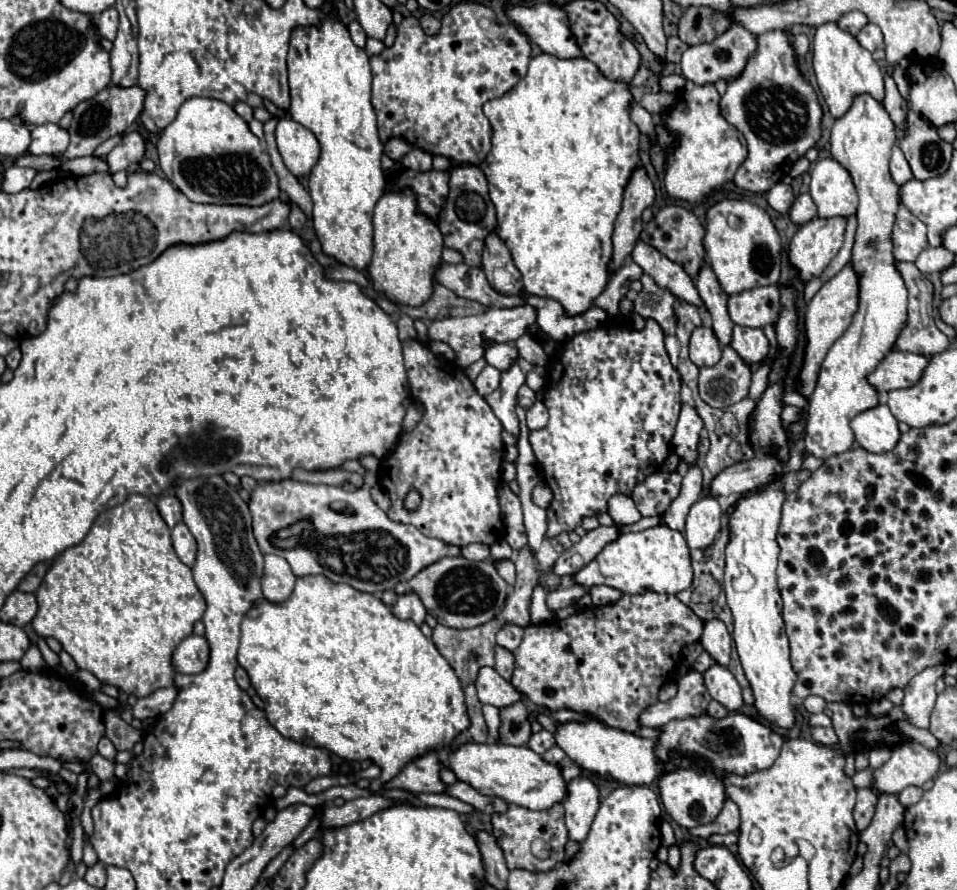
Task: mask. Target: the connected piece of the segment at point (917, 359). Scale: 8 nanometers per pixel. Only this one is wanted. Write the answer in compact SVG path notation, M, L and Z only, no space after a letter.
M891 350L879 362L879 366L867 376L867 382L879 394L885 394L897 388L909 388L921 378L925 366L927 366L927 358L921 354Z

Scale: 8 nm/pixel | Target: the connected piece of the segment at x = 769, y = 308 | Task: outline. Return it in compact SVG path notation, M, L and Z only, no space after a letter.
M757 286L731 294L727 300L729 316L739 326L763 328L765 324L775 324L779 318L779 290L777 286Z

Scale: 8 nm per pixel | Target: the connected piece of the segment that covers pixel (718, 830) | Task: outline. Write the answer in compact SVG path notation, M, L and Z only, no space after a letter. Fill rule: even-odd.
M725 800L725 806L721 810L721 814L711 822L711 824L703 824L697 826L693 830L689 830L695 838L703 838L707 840L713 834L727 834L727 832L737 832L739 830L739 808L735 806L733 800Z

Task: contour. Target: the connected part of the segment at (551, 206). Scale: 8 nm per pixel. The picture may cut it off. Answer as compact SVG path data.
M537 54L531 58L527 74L507 94L483 104L483 112L489 118L491 128L493 128L493 138L491 138L493 148L489 150L487 158L479 164L479 168L483 170L487 182L489 182L489 198L497 210L497 224L499 224L497 236L505 242L505 246L509 248L509 252L513 256L515 266L523 274L525 292L529 292L533 296L541 296L541 298L559 300L567 314L581 314L581 312L589 310L593 304L593 298L605 290L607 280L609 280L607 264L613 254L613 244L611 244L613 222L621 210L625 186L627 186L633 170L639 166L639 136L641 134L639 134L639 128L629 118L631 100L633 100L633 94L625 82L615 82L615 80L603 78L603 74L599 74L599 68L587 58L581 58L581 56L579 58L557 58L553 54Z

